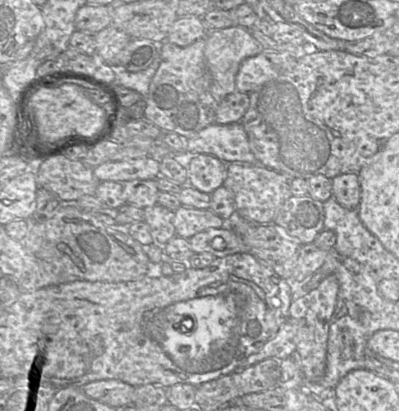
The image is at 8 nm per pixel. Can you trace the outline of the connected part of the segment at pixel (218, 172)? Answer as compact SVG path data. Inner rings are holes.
M208 154L191 155L186 168L186 185L207 194L223 186L227 174L227 164Z

